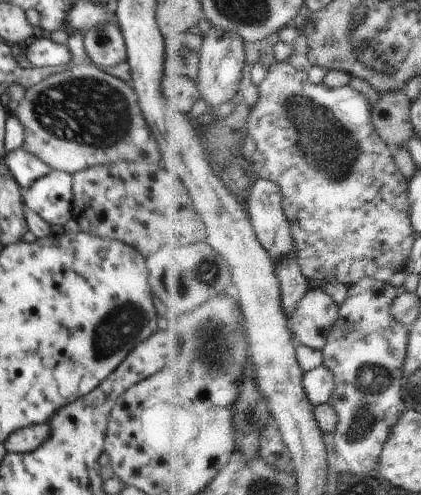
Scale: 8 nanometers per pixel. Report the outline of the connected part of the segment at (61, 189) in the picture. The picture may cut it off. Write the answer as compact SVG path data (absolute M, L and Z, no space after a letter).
M52 170L30 184L23 200L45 222L64 226L72 218L72 176Z

